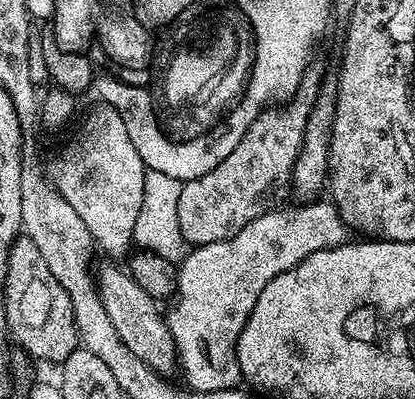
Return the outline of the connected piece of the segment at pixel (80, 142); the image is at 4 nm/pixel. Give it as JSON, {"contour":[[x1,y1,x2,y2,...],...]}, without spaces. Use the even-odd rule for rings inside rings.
{"contour":[[99,103,89,111,82,121,82,130,79,131,78,138,68,142,55,155,50,169,48,165,48,176,54,190,64,199,68,199,68,204,84,220,84,225,93,235,97,248,112,256,109,258,116,261,122,256,125,258,131,250,134,238,133,229,143,205,146,172,139,152,136,151,132,139,129,139,125,130,124,119,115,108,105,103]]}

